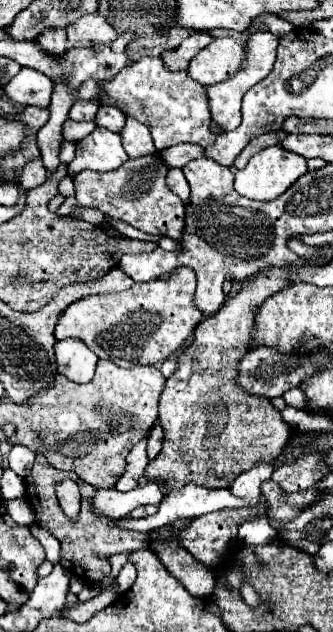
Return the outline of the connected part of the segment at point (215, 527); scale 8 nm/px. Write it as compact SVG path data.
M264 503L264 505L258 505L258 507L252 507L252 509L250 509L250 507L244 507L244 509L224 509L224 511L200 515L200 517L192 519L190 527L186 527L186 529L182 531L180 543L182 543L182 547L184 547L196 561L200 561L202 565L206 565L206 567L216 567L216 565L222 561L222 557L224 557L230 541L236 539L240 523L250 521L250 519L254 519L256 515L262 515L262 513L264 513L264 515L268 513L268 505L266 505L266 503Z

